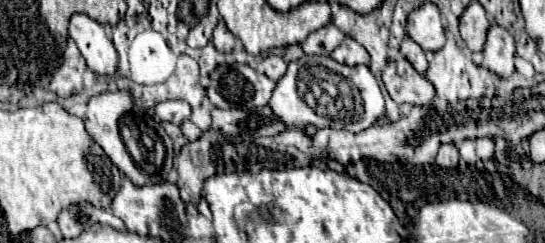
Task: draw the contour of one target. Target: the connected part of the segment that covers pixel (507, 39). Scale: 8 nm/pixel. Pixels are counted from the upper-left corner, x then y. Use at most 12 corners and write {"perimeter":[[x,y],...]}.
{"perimeter":[[490,25],[484,63],[498,77],[514,73],[514,37]]}

